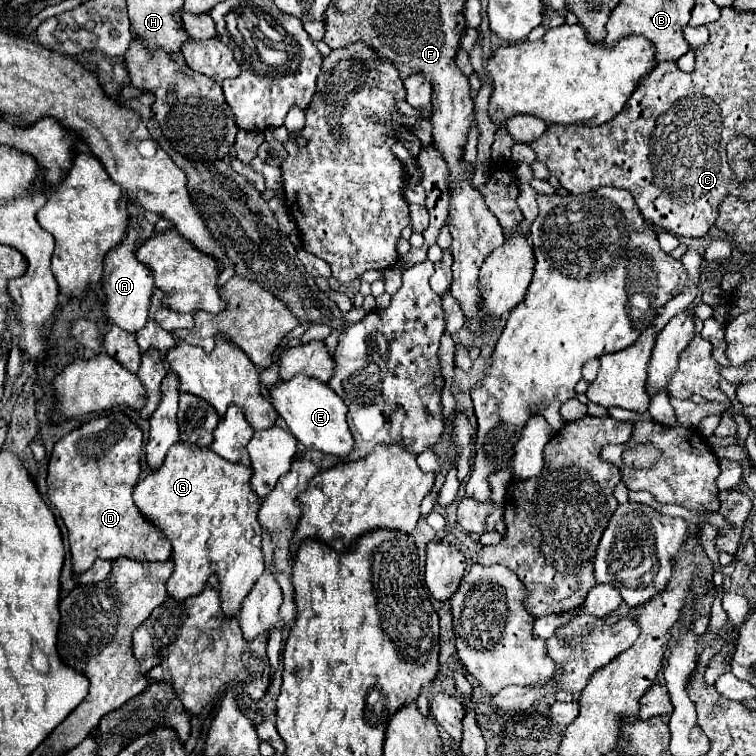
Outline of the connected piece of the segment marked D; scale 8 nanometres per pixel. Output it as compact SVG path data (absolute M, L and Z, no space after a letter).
M110 411L98 415L90 423L64 435L52 451L48 463L48 497L52 505L60 511L60 517L68 529L70 553L72 553L72 573L80 575L88 571L96 559L138 559L138 561L168 561L172 555L172 545L164 535L150 525L132 501L132 489L140 475L140 455L142 455L142 431L134 425L122 411Z

